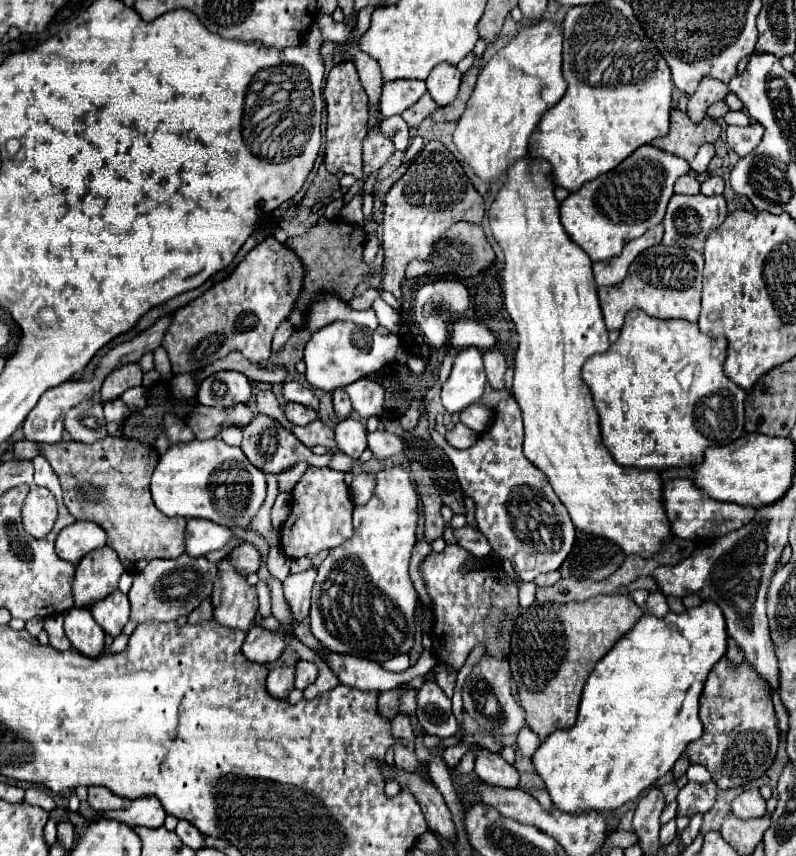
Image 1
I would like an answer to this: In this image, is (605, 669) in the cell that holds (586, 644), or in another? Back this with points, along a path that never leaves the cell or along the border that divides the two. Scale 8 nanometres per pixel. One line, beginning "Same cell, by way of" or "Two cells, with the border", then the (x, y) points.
Two cells, with the border (555, 731), (574, 726), (586, 680), (594, 671), (596, 664), (626, 632), (629, 632), (634, 627), (634, 624), (640, 620), (646, 610)

